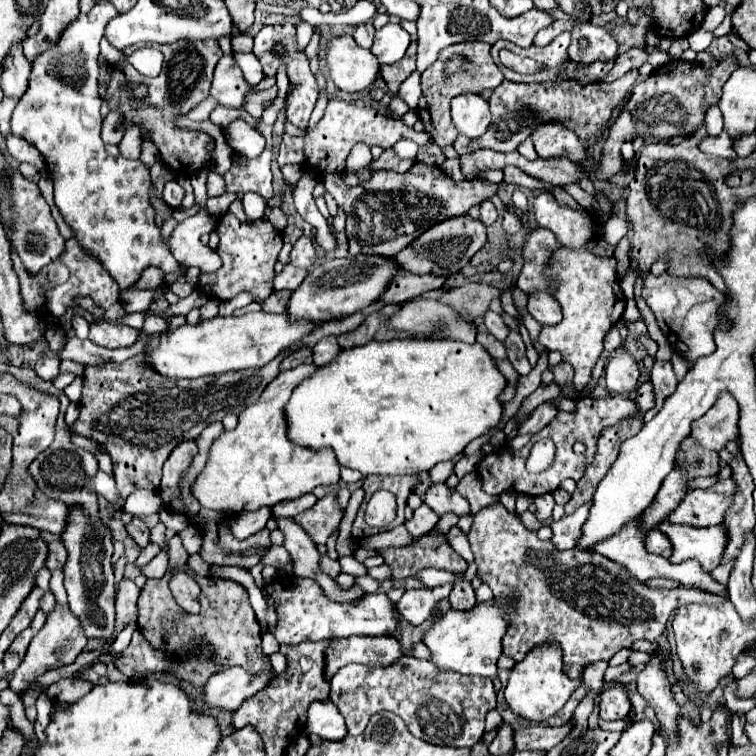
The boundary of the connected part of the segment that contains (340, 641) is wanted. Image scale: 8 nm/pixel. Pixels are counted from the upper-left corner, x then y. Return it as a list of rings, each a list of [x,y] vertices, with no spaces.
[[[336,638],[326,650],[326,676],[332,678],[342,666],[350,662],[368,664],[372,668],[390,666],[394,660],[404,656],[400,640],[386,638]]]

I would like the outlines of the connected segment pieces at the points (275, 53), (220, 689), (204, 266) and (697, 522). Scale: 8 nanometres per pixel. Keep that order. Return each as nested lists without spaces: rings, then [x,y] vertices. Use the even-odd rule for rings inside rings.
[[[284,22],[284,24],[272,24],[272,26],[264,26],[256,36],[254,36],[254,50],[256,58],[262,64],[262,70],[266,76],[276,76],[278,68],[284,66],[288,80],[290,80],[290,92],[288,92],[288,110],[286,110],[286,118],[298,126],[298,128],[308,128],[308,118],[312,114],[312,108],[316,104],[318,98],[318,84],[316,78],[310,70],[310,58],[298,50],[296,44],[296,28],[292,22]]]
[[[234,666],[210,676],[206,684],[206,702],[224,710],[236,710],[266,684],[268,670],[264,670],[264,674],[248,674],[244,668]]]
[[[202,206],[194,216],[180,222],[168,242],[174,258],[188,268],[200,268],[200,272],[214,272],[220,268],[218,252],[200,242],[200,236],[212,232],[216,228],[216,222],[218,218],[212,216],[206,206]]]
[[[732,478],[720,480],[716,486],[706,490],[692,490],[686,494],[680,506],[668,516],[668,520],[672,524],[686,524],[696,528],[722,524],[734,494],[736,482],[732,482]]]

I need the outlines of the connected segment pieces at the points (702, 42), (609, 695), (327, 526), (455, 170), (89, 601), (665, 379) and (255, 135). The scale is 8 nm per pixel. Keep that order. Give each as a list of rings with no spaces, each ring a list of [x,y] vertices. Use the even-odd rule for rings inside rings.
[[[698,28],[692,34],[688,34],[688,42],[690,42],[690,48],[694,52],[706,50],[712,44],[712,40],[714,40],[714,34],[708,32],[708,30],[704,30],[704,28]]]
[[[610,682],[610,686],[600,692],[598,714],[602,720],[622,720],[628,716],[630,708],[632,708],[632,700],[626,684]]]
[[[328,492],[322,500],[314,504],[314,508],[300,512],[294,518],[314,540],[314,544],[326,544],[328,536],[338,528],[342,520],[342,512],[336,502],[336,494]]]
[[[454,158],[454,160],[446,160],[440,168],[444,168],[446,174],[448,174],[450,178],[454,178],[456,182],[464,180],[464,174],[462,174],[462,170],[460,170],[460,160],[458,160],[458,158]]]
[[[70,508],[68,526],[62,534],[68,550],[64,566],[64,588],[68,592],[68,606],[80,620],[88,638],[110,638],[114,630],[114,574],[110,566],[112,536],[102,522],[96,522],[82,514],[80,508]]]
[[[658,360],[650,372],[650,382],[654,386],[654,408],[648,410],[644,414],[644,422],[648,422],[652,416],[658,414],[658,410],[662,408],[664,400],[674,392],[678,380],[676,380],[676,374],[674,374],[674,368],[672,368],[672,362],[670,360]]]
[[[238,118],[230,126],[226,126],[224,136],[226,136],[228,146],[234,152],[244,154],[246,158],[258,158],[266,146],[266,138],[256,128],[246,124],[242,118]]]

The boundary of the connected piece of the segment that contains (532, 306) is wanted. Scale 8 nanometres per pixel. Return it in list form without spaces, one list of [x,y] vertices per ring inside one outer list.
[[[536,292],[528,296],[528,312],[536,312],[536,320],[540,324],[558,324],[562,320],[558,302],[546,292]]]

